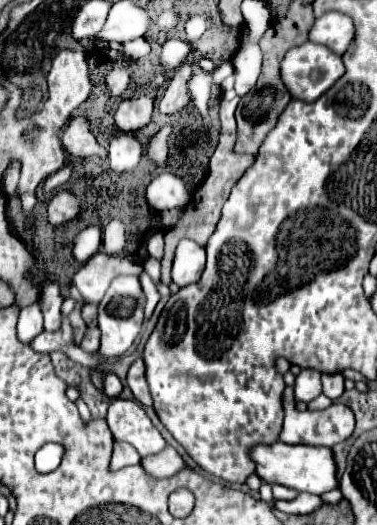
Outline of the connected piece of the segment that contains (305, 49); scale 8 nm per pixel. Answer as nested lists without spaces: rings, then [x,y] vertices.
[[[311,41],[289,49],[281,63],[281,77],[283,77],[283,83],[287,85],[291,97],[307,101],[307,103],[315,101],[319,95],[323,95],[327,89],[331,89],[335,85],[335,81],[343,77],[343,73],[345,73],[345,65],[343,65],[341,55],[333,53],[325,45],[317,45]]]

